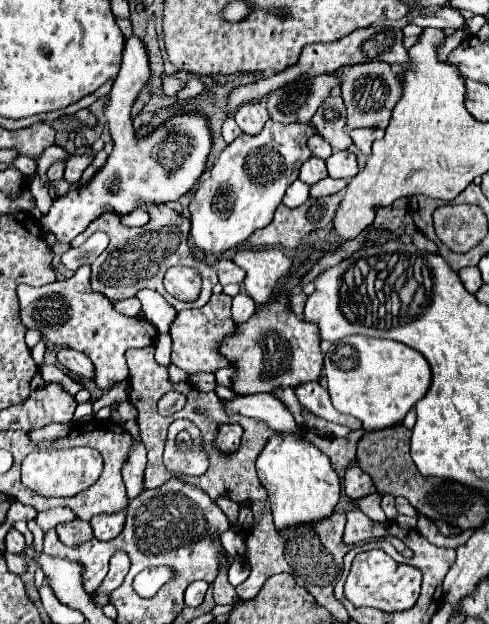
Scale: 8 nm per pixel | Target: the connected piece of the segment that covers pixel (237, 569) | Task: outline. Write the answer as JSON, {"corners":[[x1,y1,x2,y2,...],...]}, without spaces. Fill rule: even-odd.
{"corners":[[234,561,232,567,230,567,230,571,228,571,228,581,230,581,234,587,238,587,242,581,246,581,246,577,248,577,248,567,246,567,246,563]]}

